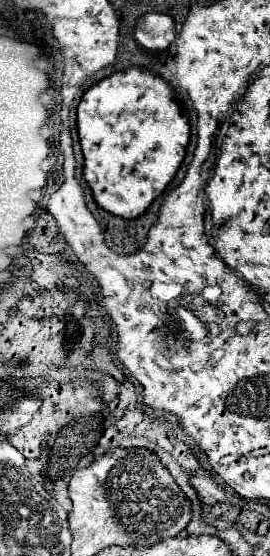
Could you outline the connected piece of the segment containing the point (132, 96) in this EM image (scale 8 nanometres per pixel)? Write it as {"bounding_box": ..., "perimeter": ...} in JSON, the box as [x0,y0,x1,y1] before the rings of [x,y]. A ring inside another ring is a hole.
{"bounding_box":[78,67,190,219],"perimeter":[[[128,67],[124,71],[116,71],[104,79],[100,79],[96,85],[92,85],[80,99],[78,103],[78,135],[80,135],[80,145],[82,145],[82,153],[84,153],[84,179],[88,181],[90,189],[92,189],[92,195],[96,199],[96,203],[106,209],[108,213],[112,215],[118,215],[118,217],[124,217],[124,219],[134,219],[138,215],[142,215],[148,205],[166,189],[166,185],[174,179],[182,159],[184,159],[184,153],[186,153],[186,145],[190,141],[190,121],[188,121],[188,115],[186,111],[182,109],[182,105],[178,101],[174,101],[174,89],[168,81],[164,81],[160,75],[152,73],[150,69],[144,69],[144,67]]]}

